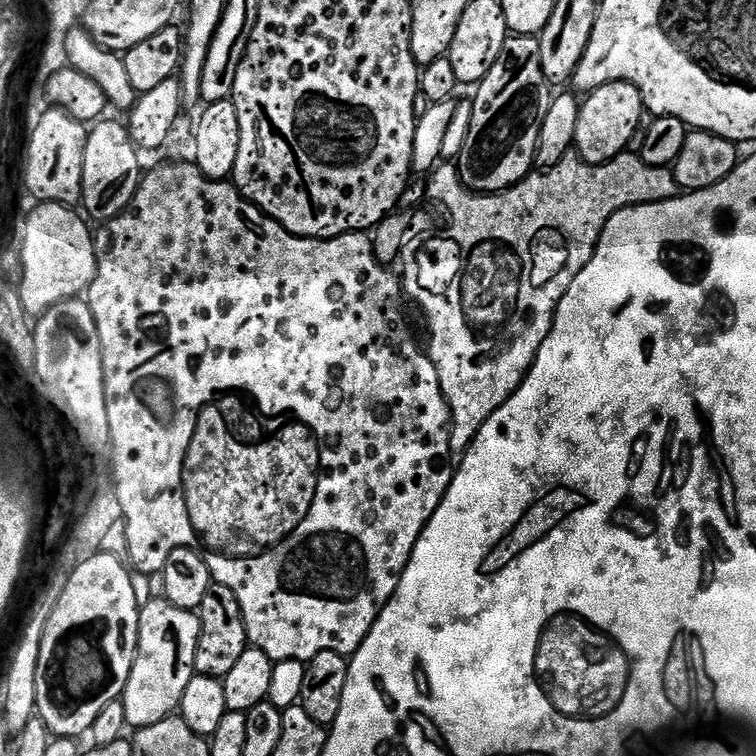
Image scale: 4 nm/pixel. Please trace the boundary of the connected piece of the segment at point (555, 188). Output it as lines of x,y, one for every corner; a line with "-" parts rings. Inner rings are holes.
569,154
563,156
552,168
533,171
525,180
519,180
514,187
508,188
505,192
481,194
470,191
469,188
461,184
457,165
452,162
437,164
432,169
427,180
428,196
432,199
434,207
441,208
448,215
448,225
445,226
444,233
437,238
436,248
430,249
428,256
422,257
417,264
410,265
405,272
402,272
402,288
406,293
407,299
409,296
410,299
416,300
417,306
424,311
424,316
428,319
428,332
432,335
432,341
428,345
426,344
426,351
432,357
434,366
438,370
438,382
442,386
444,401
448,403
448,411
450,413
450,435
448,441
450,442
450,450
453,457
460,458
463,457
469,446
472,445
472,440
478,434
478,430
482,430
486,418
490,418
490,414
494,414
494,410
501,408
516,393
517,386
524,381
524,376
534,362
542,342
550,334
552,316
556,313
556,307
562,298
562,294
566,294
570,282
574,282
574,278
583,270
586,262
590,262
606,222
610,222
610,218
614,214
618,214
623,208
633,208
639,204
657,204
663,200
673,200
678,195
678,189
676,187
676,174
671,167
659,168
658,166
650,166
639,154
616,156
605,164
587,164
579,156

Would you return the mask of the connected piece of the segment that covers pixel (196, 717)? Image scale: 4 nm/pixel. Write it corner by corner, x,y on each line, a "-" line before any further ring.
213,582
210,590
206,590
206,595
202,597
198,615
200,617
200,637
198,638
198,650
196,651
195,671
199,674
194,674
190,678
190,686
186,686
186,694
182,694
178,715
186,722
186,726
190,726
190,730
194,730
194,734
210,738
216,733
222,718
229,711
226,706
224,682
220,678
230,674
230,669
238,663
238,658
242,658
245,648
249,647
249,642
242,618
242,610
238,606
238,598
234,598
234,590

